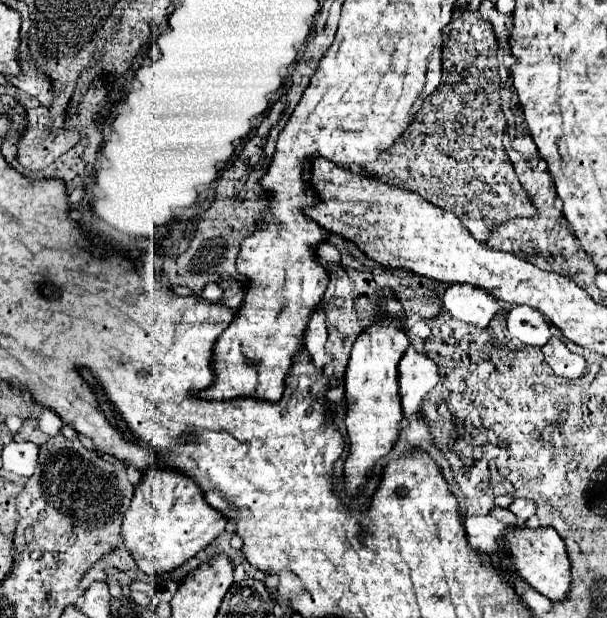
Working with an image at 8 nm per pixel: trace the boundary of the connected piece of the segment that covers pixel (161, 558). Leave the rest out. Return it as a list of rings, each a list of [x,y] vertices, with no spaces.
[[[150,467],[136,485],[132,503],[124,513],[122,539],[136,565],[144,573],[160,577],[214,541],[226,529],[226,523],[228,519],[206,503],[192,477],[170,467]]]

